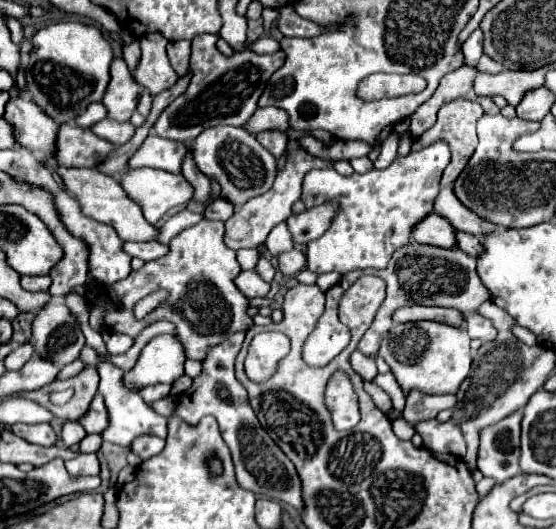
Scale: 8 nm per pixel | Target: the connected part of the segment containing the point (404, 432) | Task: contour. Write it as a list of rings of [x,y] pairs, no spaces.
[[[397,418],[397,420],[393,422],[393,432],[395,432],[401,440],[411,440],[413,434],[415,434],[413,426],[411,426],[409,422],[405,422],[403,418]]]

